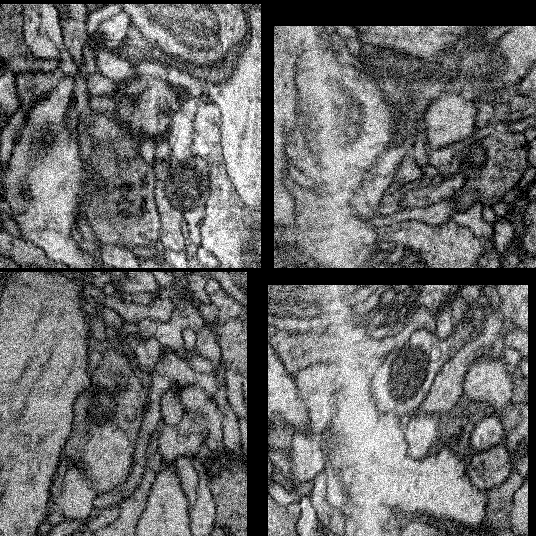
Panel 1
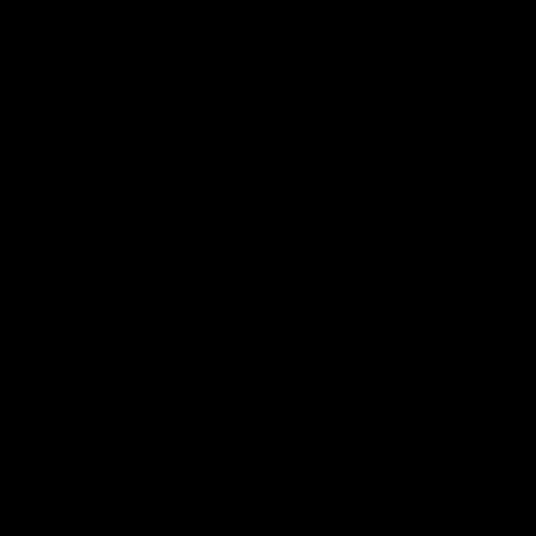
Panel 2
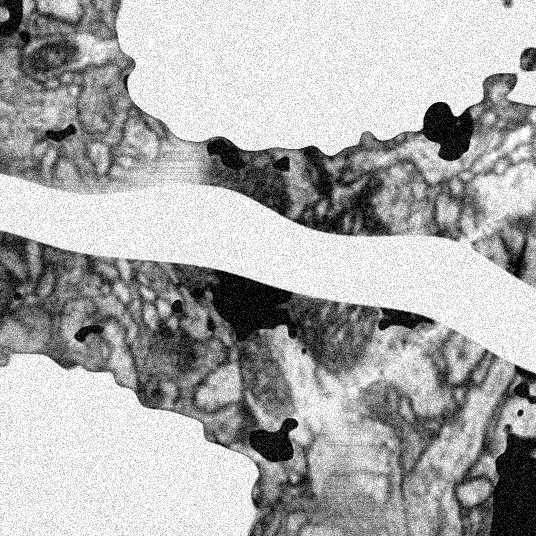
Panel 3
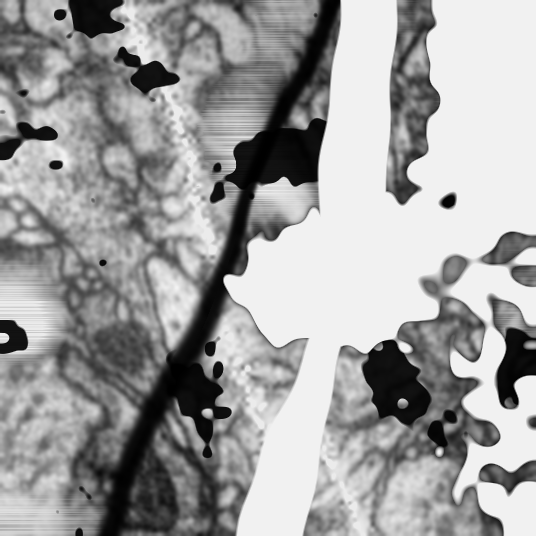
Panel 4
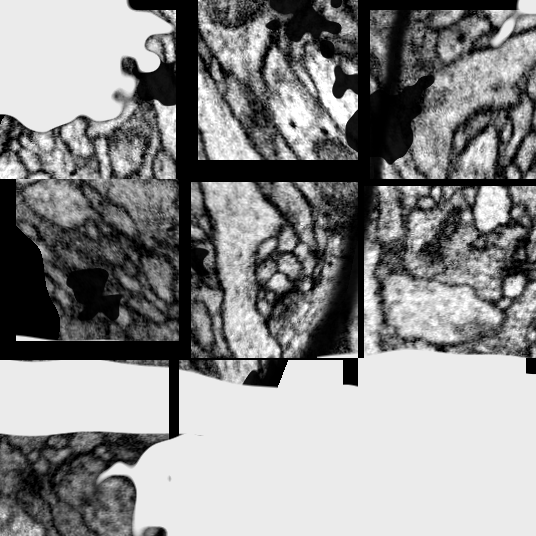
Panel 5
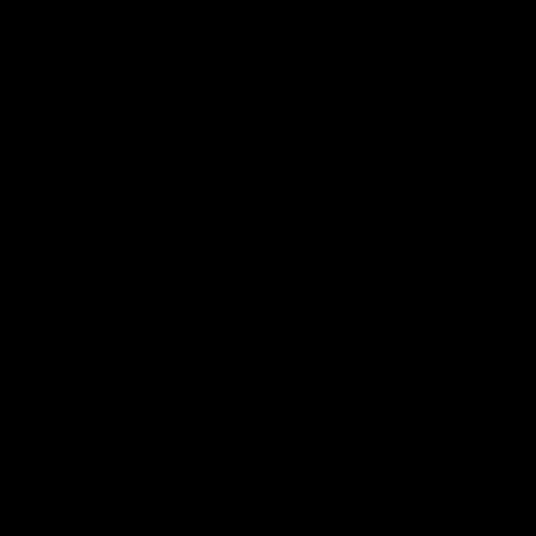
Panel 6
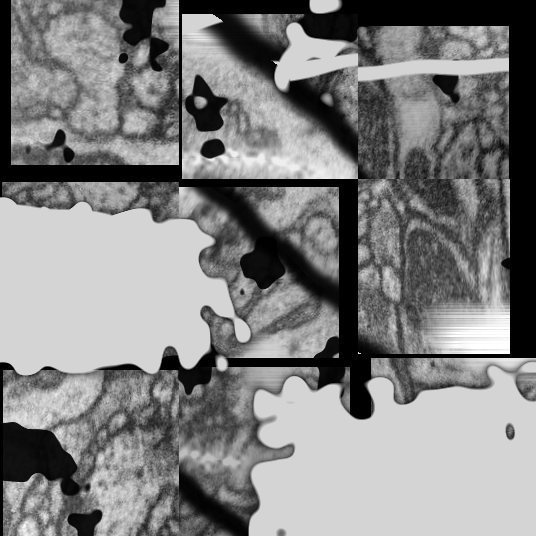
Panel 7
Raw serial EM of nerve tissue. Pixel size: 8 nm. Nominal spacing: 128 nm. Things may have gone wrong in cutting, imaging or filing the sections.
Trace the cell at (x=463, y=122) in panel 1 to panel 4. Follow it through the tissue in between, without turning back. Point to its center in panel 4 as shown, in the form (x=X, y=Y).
(x=421, y=64)

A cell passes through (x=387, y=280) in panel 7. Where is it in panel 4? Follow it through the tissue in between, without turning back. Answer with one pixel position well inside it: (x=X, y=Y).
(x=119, y=160)

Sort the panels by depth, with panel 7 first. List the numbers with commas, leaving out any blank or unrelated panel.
7, 5, 4, 3, 1

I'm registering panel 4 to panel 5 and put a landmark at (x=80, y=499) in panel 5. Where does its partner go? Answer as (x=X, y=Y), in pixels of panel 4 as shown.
(x=73, y=396)

